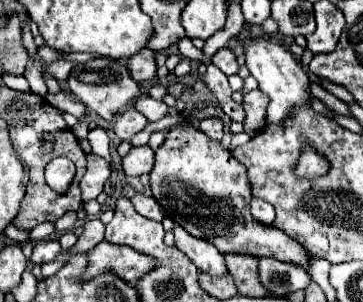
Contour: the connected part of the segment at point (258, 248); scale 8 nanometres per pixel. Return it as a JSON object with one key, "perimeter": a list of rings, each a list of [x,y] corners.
{"perimeter":[[[180,123],[166,131],[164,143],[156,149],[150,189],[166,215],[190,235],[216,245],[220,253],[246,253],[252,257],[276,257],[278,261],[310,267],[310,253],[296,239],[272,225],[256,223],[250,215],[250,181],[244,165],[220,143],[208,139],[200,129]]]}

